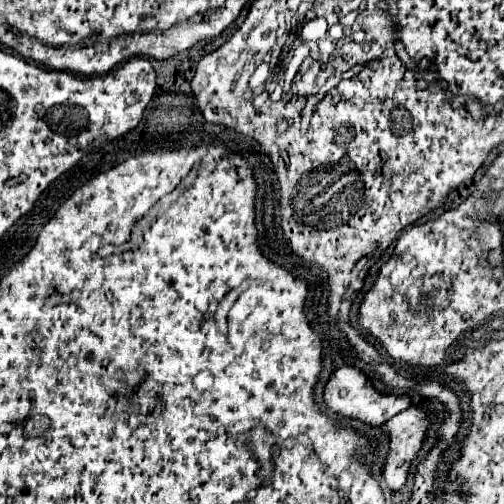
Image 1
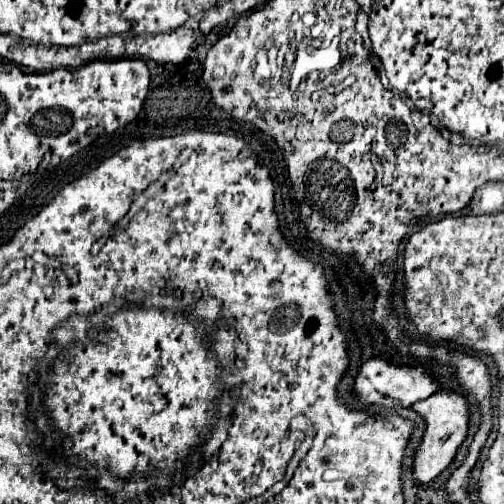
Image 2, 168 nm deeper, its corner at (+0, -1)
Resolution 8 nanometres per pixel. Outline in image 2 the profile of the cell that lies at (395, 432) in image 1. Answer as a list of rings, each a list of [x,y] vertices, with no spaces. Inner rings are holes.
[[[442,389],[428,399],[422,399],[412,405],[412,409],[424,417],[426,421],[426,435],[424,441],[420,443],[416,461],[414,461],[414,475],[420,483],[428,483],[436,479],[456,457],[462,441],[468,435],[468,425],[470,425],[470,403],[460,391],[452,389]]]

